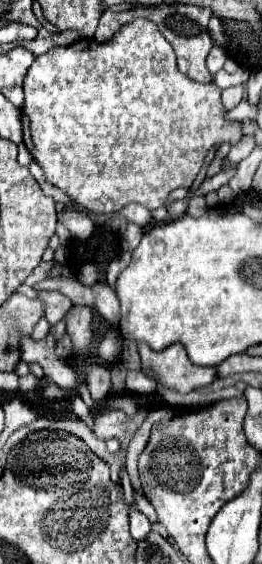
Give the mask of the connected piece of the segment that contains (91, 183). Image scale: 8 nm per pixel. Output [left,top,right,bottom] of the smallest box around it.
[23,19,241,213]

